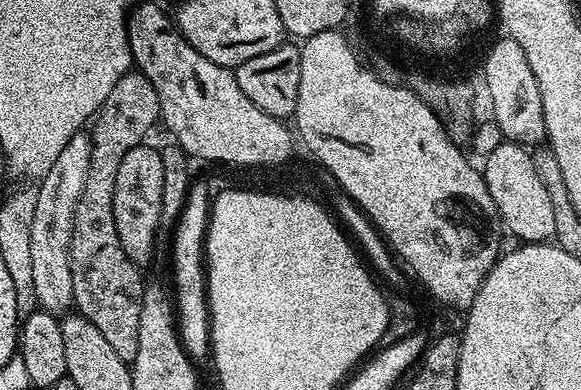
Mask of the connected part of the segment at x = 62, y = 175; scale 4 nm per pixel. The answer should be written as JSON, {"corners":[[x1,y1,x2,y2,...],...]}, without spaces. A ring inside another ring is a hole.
{"corners":[[78,133,70,137,66,149,58,153,58,161,50,165,50,173,46,173,35,188,34,222,30,225,31,267,34,276,32,298,39,310,48,311,57,317,63,316,73,306,74,273,70,265,72,222,84,192,91,156,92,141,87,134]]}

